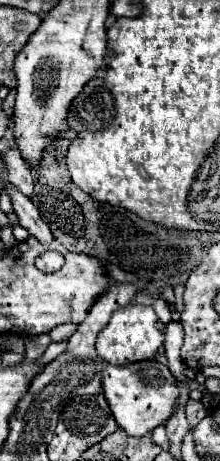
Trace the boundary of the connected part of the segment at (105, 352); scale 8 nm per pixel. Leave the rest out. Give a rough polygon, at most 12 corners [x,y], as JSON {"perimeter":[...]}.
{"perimeter":[[123,305],[97,335],[111,365],[143,361],[163,345],[151,305]]}

